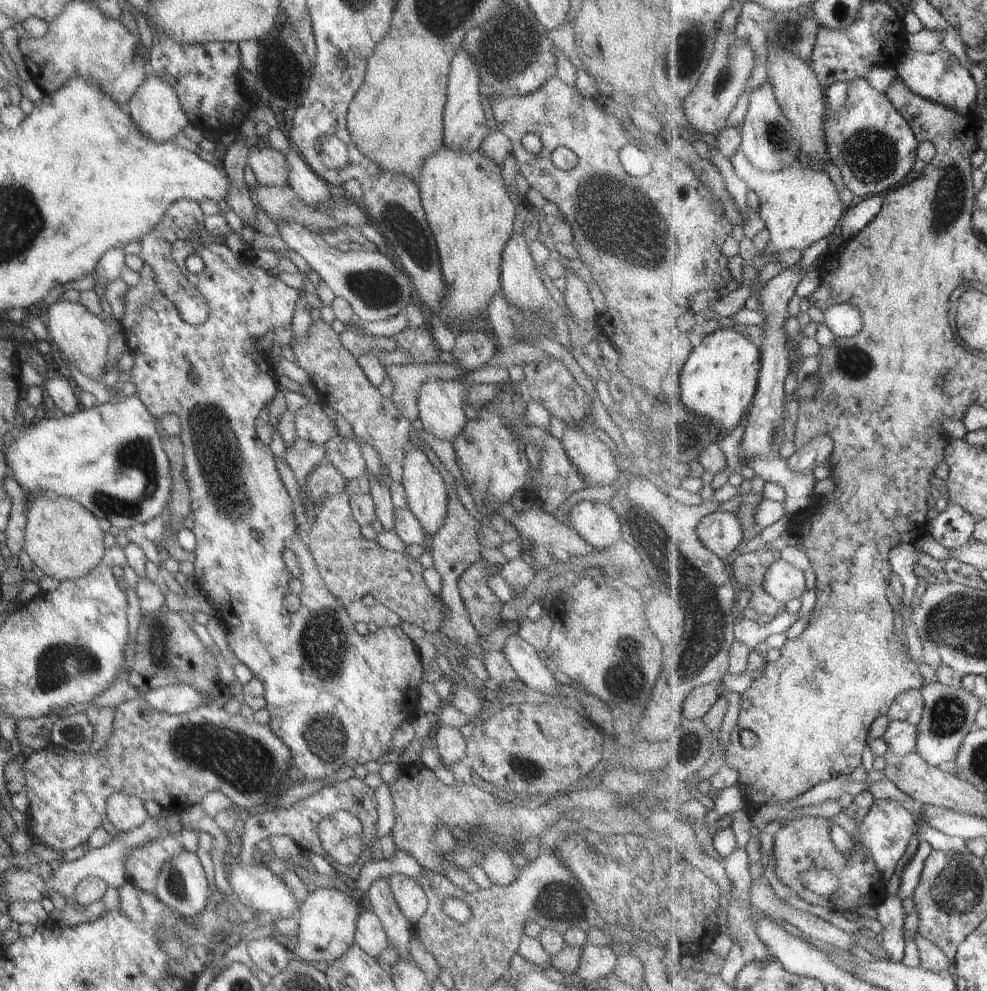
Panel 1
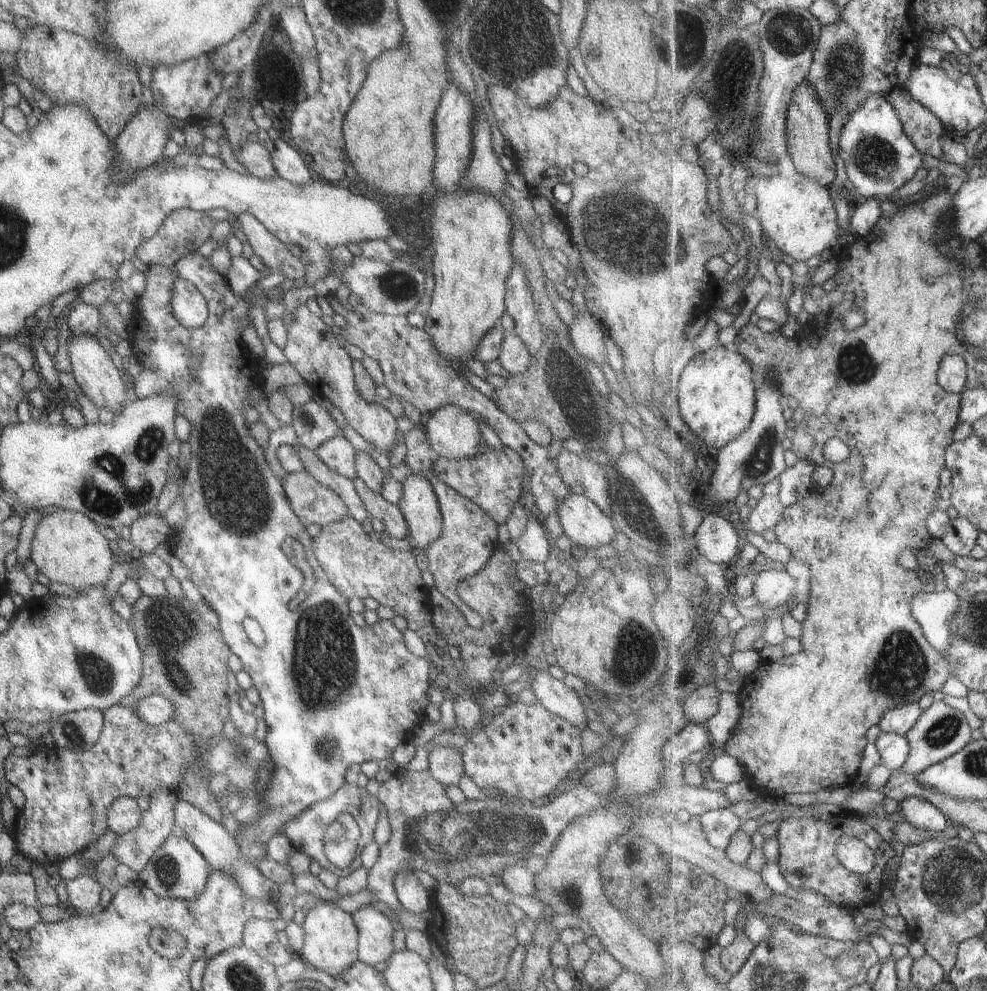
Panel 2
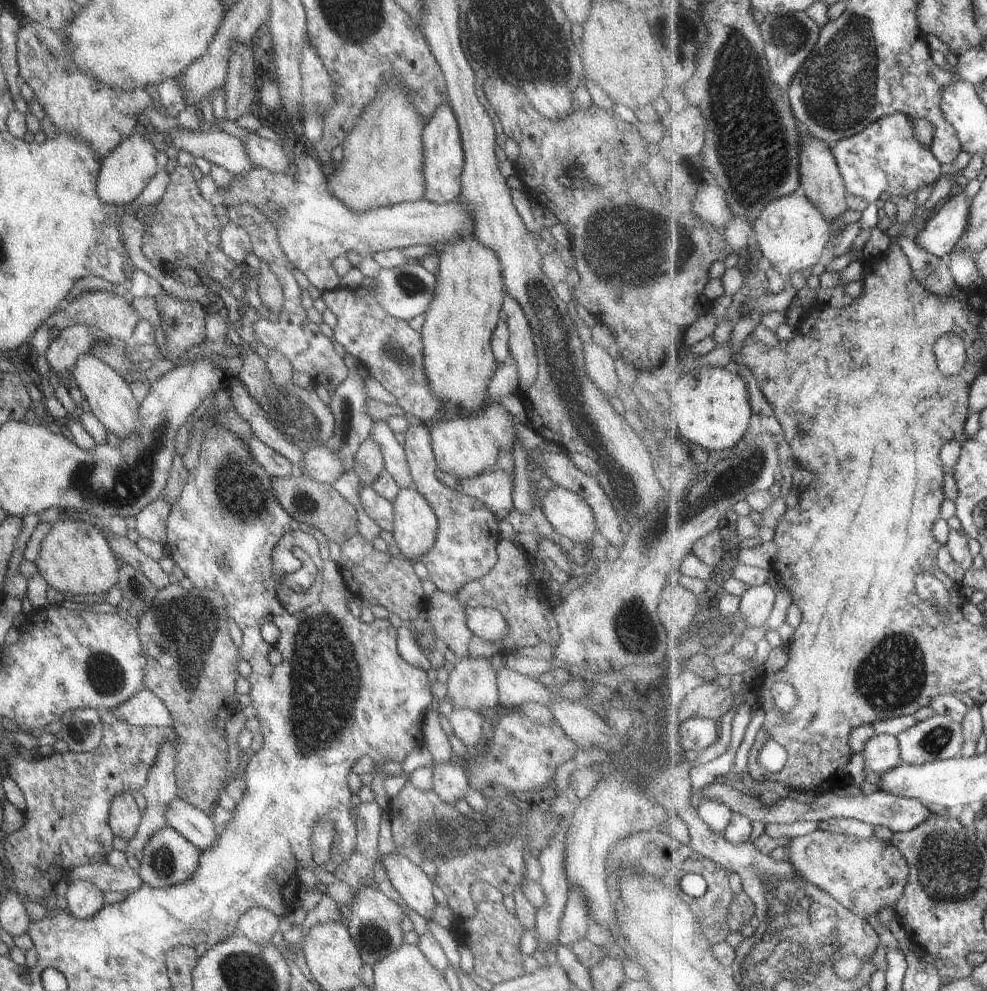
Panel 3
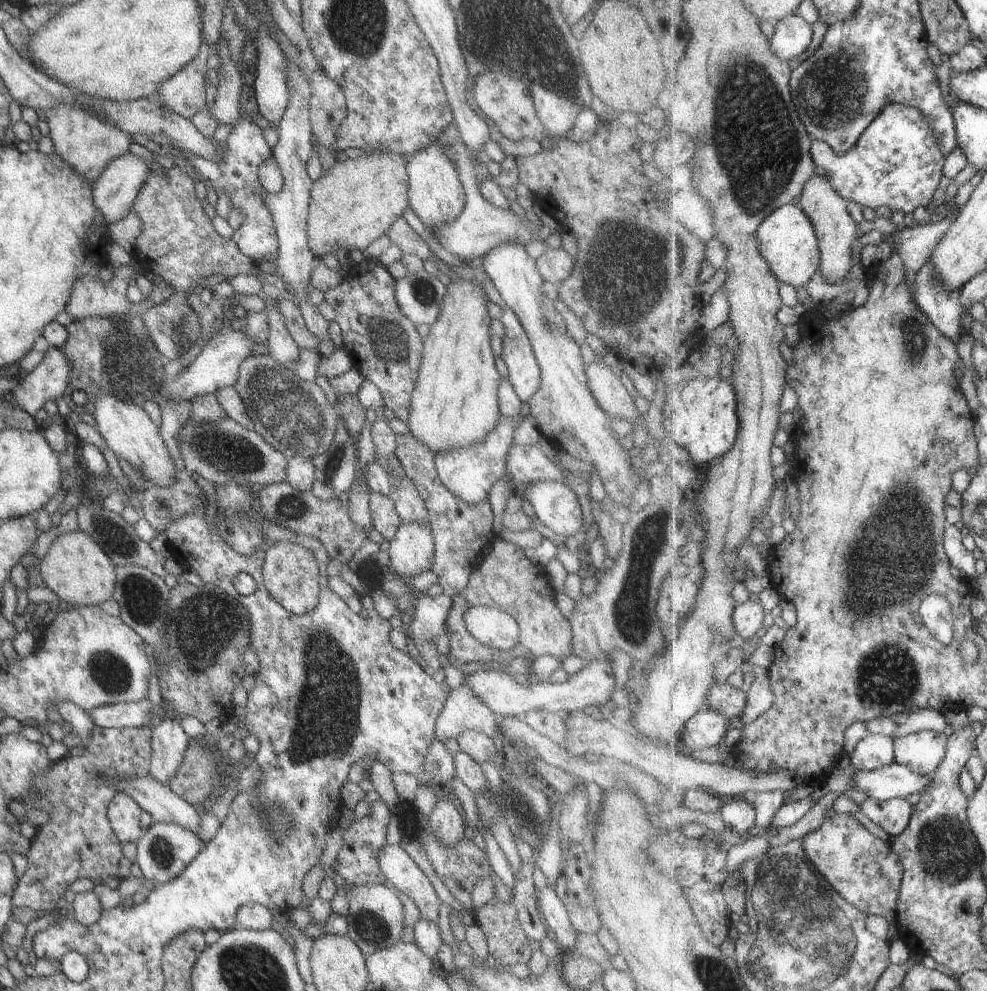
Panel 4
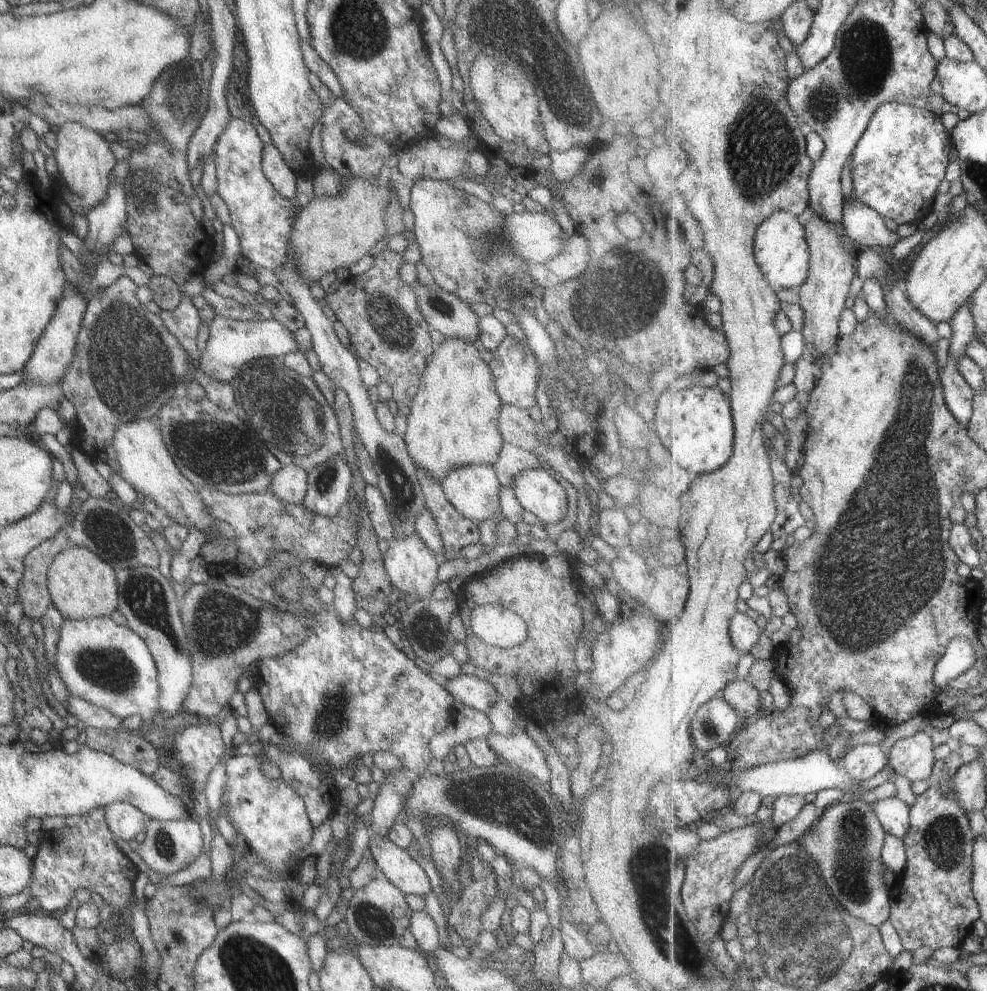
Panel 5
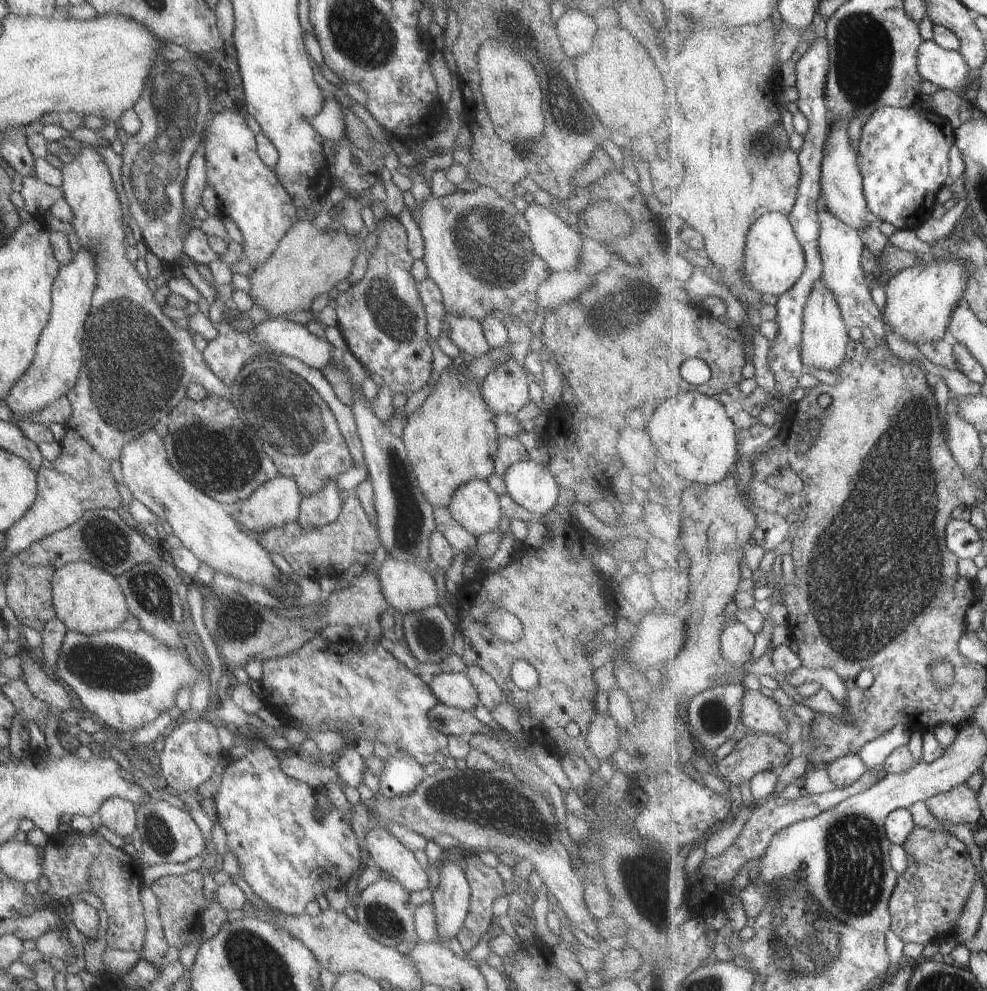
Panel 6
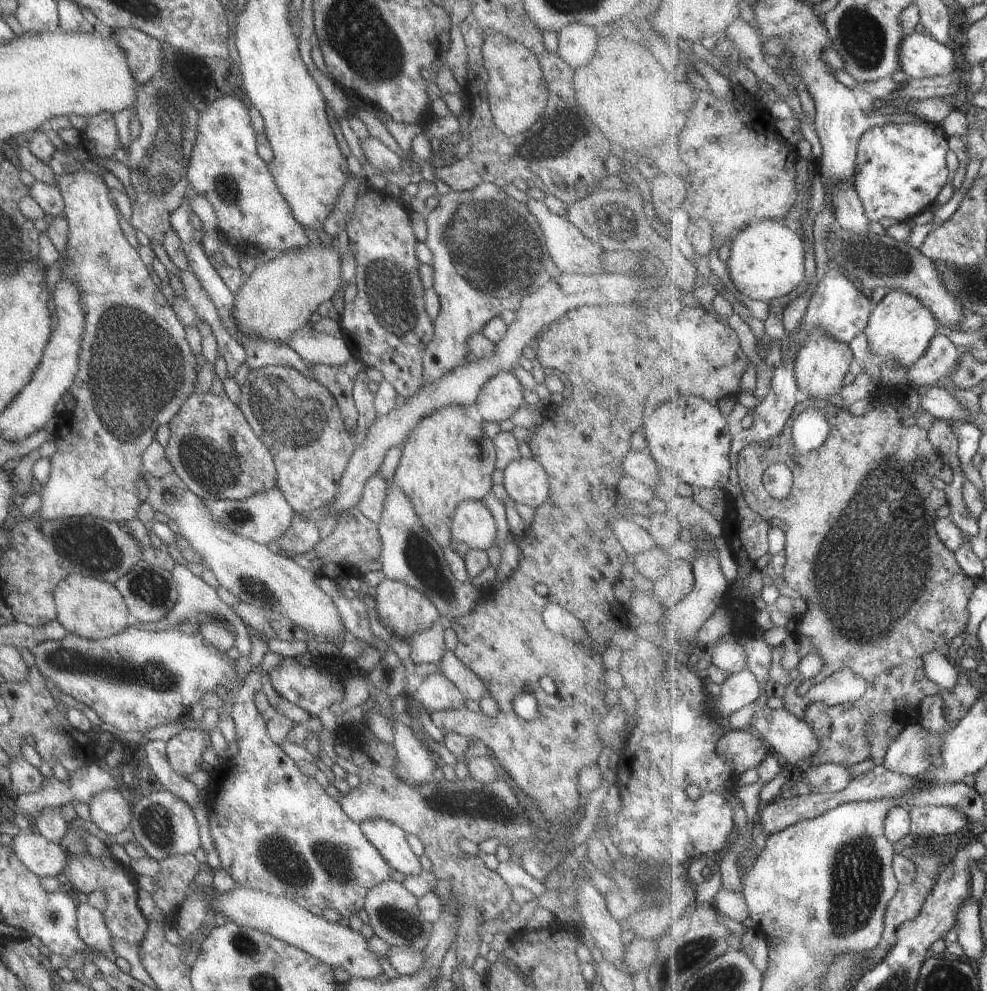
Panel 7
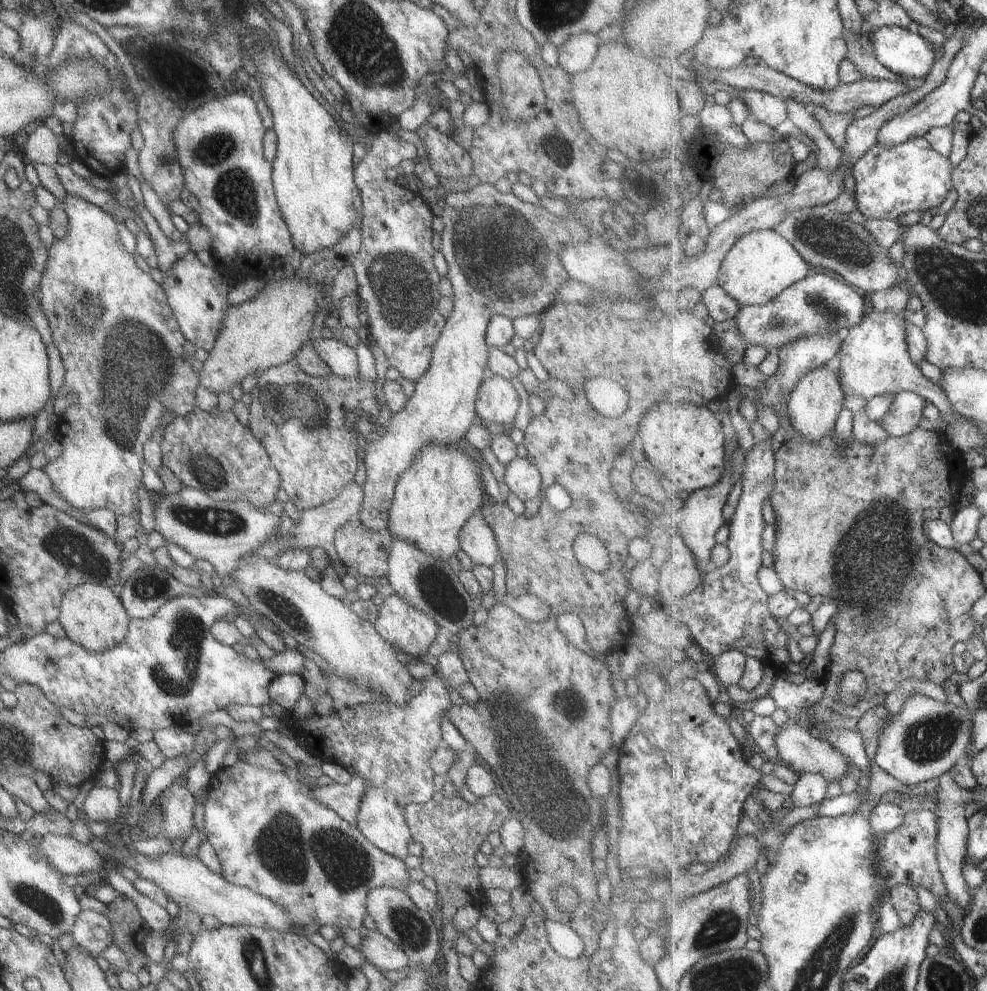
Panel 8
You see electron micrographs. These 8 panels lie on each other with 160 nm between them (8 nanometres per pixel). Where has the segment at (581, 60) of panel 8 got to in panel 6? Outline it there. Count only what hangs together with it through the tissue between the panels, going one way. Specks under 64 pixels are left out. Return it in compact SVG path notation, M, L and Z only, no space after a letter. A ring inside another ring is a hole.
M573 8L567 9L554 22L554 29L563 54L573 60L591 46L598 27L589 15Z

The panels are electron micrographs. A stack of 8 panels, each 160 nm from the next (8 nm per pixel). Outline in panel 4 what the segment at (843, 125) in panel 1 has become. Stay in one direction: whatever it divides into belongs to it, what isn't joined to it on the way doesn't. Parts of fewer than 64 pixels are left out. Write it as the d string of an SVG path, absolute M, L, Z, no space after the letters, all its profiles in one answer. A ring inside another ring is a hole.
M901 103L888 104L848 153L838 155L827 141L820 140L814 140L811 152L816 166L827 172L842 197L874 210L886 207L891 212L902 211L904 216L932 204L947 156L928 116Z

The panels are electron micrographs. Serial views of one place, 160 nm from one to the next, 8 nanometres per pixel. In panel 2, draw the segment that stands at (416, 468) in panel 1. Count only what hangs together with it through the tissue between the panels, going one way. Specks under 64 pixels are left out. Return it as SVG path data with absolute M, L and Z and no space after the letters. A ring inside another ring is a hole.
M410 473L402 482L402 493L396 504L403 515L412 551L423 550L441 532L441 515L429 481Z

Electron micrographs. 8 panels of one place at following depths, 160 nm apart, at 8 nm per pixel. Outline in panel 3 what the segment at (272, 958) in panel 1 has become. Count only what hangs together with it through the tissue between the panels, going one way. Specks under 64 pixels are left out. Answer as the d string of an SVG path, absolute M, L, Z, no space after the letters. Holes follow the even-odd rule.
M253 907L238 918L234 933L246 936L250 941L260 945L266 945L271 943L272 934L277 930L277 920L272 912L261 907Z

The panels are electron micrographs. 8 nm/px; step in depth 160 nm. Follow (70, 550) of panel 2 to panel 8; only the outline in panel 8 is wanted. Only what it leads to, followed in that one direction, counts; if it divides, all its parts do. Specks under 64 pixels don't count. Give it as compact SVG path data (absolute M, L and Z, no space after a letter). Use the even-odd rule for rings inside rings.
M92 583L77 584L63 594L56 620L61 624L70 642L89 652L107 650L109 646L115 646L117 642L121 642L125 638L125 630L130 621L111 587Z

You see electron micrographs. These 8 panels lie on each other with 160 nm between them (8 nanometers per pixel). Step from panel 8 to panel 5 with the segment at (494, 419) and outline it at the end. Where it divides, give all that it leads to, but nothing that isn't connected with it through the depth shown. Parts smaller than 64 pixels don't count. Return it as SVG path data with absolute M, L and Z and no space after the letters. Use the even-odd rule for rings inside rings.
M505 335L497 348L492 350L492 358L488 362L488 367L493 379L495 394L499 397L502 405L528 409L535 404L534 392L538 370L536 369L536 360L525 344Z

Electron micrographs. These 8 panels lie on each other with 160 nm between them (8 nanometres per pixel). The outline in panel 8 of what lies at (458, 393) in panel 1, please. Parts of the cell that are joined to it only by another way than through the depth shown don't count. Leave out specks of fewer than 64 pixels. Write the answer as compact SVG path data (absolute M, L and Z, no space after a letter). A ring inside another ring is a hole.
M479 510L465 520L457 538L459 549L465 552L473 564L490 568L499 559L495 536Z

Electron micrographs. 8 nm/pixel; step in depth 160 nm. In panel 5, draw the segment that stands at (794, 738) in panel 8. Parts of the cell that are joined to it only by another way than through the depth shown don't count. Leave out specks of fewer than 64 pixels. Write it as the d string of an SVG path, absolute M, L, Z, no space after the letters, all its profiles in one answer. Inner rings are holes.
M739 679L729 684L721 694L739 713L743 722L757 719L766 712L762 693L753 686L751 680Z

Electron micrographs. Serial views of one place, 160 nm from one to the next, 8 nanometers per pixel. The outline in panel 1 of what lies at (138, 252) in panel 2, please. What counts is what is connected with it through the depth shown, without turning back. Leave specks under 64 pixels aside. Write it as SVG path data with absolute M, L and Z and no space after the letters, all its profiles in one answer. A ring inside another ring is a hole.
M179 199L172 202L163 213L161 220L140 240L139 260L148 264L153 271L157 290L168 299L171 307L175 308L178 317L190 325L201 324L208 315L208 306L201 293L194 288L193 283L186 279L181 269L174 263L171 256L172 242L181 239L189 240L194 229L203 228L204 219L198 203Z

